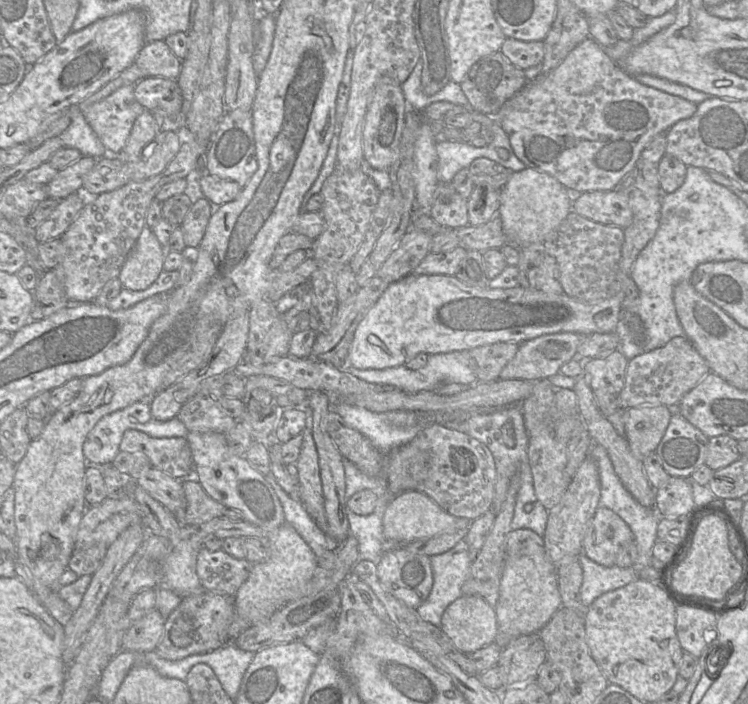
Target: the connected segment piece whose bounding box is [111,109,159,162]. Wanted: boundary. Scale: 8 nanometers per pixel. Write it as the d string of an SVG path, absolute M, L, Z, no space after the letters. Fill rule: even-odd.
M144 109L134 121L123 150L111 155L116 155L122 162L135 162L139 159L139 155L143 152L145 146L154 140L158 132L159 126L152 112Z

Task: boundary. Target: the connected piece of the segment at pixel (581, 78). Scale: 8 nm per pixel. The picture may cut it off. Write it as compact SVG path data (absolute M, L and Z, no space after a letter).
M588 37L577 45L549 74L539 76L530 82L527 81L524 87L508 100L495 115L496 121L509 137L514 154L526 167L553 176L572 194L579 194L588 191L610 191L619 188L624 178L631 171L636 169L640 161L641 153L647 144L655 136L666 133L679 120L693 116L696 109L697 104L695 103L641 84L628 74L618 63L613 61L606 54L605 49L592 37Z

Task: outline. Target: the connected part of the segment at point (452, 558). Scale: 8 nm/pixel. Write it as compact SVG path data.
M464 540L442 554L430 556L433 586L427 599L415 609L424 621L440 628L444 610L462 596L461 587L476 556Z

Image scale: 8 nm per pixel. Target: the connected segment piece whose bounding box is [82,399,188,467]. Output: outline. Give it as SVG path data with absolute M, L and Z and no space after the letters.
M150 399L135 402L124 409L105 415L88 433L82 448L87 463L102 467L110 465L120 452L119 445L126 430L137 430L153 438L183 437L186 439L188 434L185 425L177 417L167 421L154 419L150 411Z

